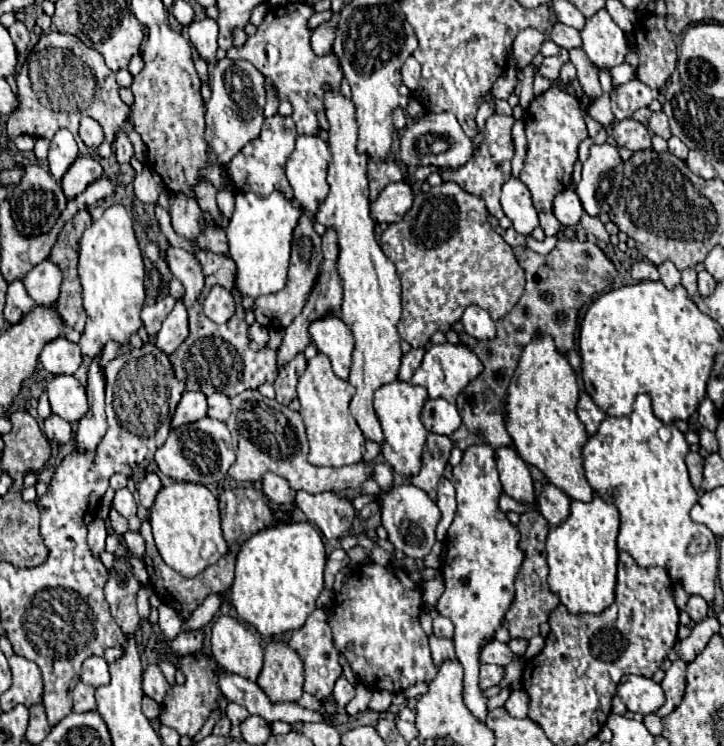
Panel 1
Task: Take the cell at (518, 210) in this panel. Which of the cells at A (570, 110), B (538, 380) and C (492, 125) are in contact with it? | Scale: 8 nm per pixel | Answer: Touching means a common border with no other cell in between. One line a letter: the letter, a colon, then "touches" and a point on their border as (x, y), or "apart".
A: touches (529, 192)
B: apart
C: touches (500, 196)

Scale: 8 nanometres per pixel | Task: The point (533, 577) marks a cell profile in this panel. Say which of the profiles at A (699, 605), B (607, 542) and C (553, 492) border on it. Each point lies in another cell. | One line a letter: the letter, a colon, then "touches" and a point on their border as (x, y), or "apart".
A: apart
B: touches (548, 568)
C: touches (544, 517)

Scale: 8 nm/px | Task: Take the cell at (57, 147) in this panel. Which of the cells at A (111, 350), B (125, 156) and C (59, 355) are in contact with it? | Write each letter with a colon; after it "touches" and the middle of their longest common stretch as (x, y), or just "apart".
A: apart
B: apart
C: apart

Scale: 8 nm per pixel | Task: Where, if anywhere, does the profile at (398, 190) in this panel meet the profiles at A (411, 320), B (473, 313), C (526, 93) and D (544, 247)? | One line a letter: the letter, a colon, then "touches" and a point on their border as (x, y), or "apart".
A: touches (406, 211)
B: apart
C: apart
D: apart

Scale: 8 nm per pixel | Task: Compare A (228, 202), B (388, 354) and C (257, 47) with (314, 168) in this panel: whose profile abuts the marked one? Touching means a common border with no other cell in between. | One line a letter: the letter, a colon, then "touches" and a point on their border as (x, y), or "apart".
A: apart
B: touches (326, 178)
C: touches (308, 134)

